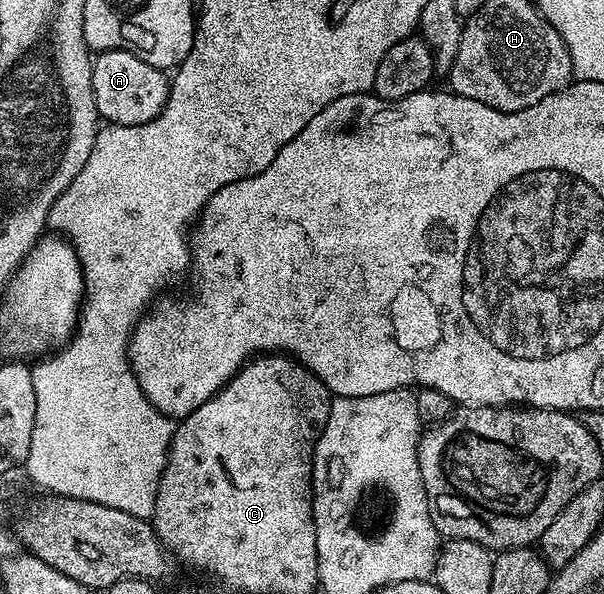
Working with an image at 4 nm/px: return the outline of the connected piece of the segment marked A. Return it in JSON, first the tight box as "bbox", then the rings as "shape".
{"bbox":[91,50,169,126],"shape":[[[102,50],[93,58],[91,88],[97,113],[106,123],[115,126],[143,124],[159,116],[169,99],[169,83],[166,71],[139,60],[139,56],[126,50]]]}

